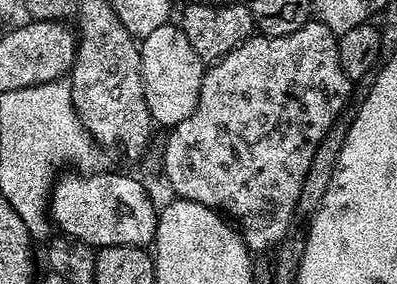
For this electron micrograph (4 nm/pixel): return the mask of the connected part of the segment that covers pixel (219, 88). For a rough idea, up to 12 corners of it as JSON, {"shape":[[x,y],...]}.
{"shape":[[311,19],[204,71],[174,195],[278,248],[353,81]]}

